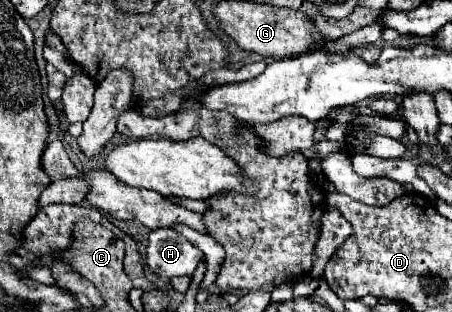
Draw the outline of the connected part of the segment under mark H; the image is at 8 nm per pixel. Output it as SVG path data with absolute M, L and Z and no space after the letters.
M158 228L156 232L150 232L148 266L152 272L168 278L192 276L202 260L202 250L176 230Z

